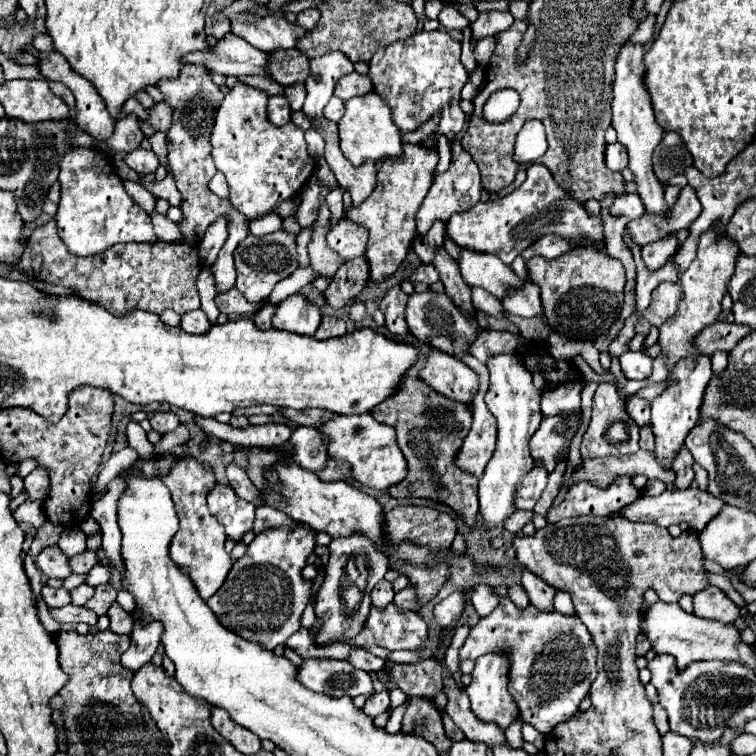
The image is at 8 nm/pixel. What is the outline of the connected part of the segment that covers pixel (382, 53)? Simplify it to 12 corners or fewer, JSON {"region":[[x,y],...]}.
{"region":[[445,30],[409,36],[369,62],[403,132],[443,110],[435,136],[465,124],[469,74]]}

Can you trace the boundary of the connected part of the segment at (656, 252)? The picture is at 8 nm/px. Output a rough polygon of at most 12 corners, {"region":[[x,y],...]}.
{"region":[[675,236],[643,246],[645,266],[651,272],[665,266],[677,252]]}

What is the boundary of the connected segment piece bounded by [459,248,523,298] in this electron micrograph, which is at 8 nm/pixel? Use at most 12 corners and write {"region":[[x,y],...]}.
{"region":[[461,248],[459,268],[467,286],[503,298],[523,284],[489,252]]}

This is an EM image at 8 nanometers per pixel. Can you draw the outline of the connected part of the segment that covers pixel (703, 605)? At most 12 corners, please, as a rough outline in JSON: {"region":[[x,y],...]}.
{"region":[[717,586],[693,596],[693,614],[733,624],[739,606]]}

